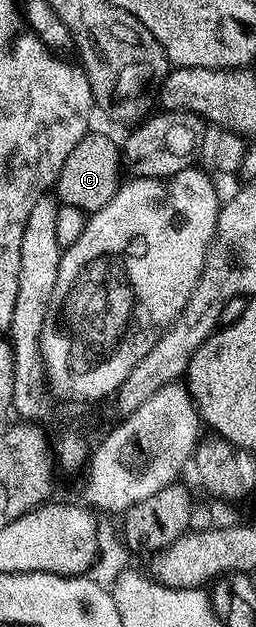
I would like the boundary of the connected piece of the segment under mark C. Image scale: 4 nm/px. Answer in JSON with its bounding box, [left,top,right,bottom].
[55,130,123,214]

